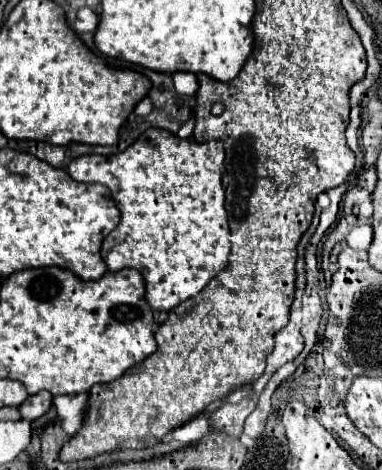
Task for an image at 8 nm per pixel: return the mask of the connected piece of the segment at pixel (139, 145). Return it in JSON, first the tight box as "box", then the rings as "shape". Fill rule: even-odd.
{"box":[68,129,230,311],"shape":[[[164,129],[144,131],[128,149],[114,155],[84,155],[68,165],[72,179],[80,183],[106,185],[116,201],[122,219],[120,225],[106,237],[102,257],[110,271],[134,267],[144,275],[146,299],[152,309],[170,311],[182,301],[198,295],[210,279],[214,279],[226,265],[230,255],[230,229],[224,209],[226,167],[224,147],[220,141],[196,143],[180,139]]]}

